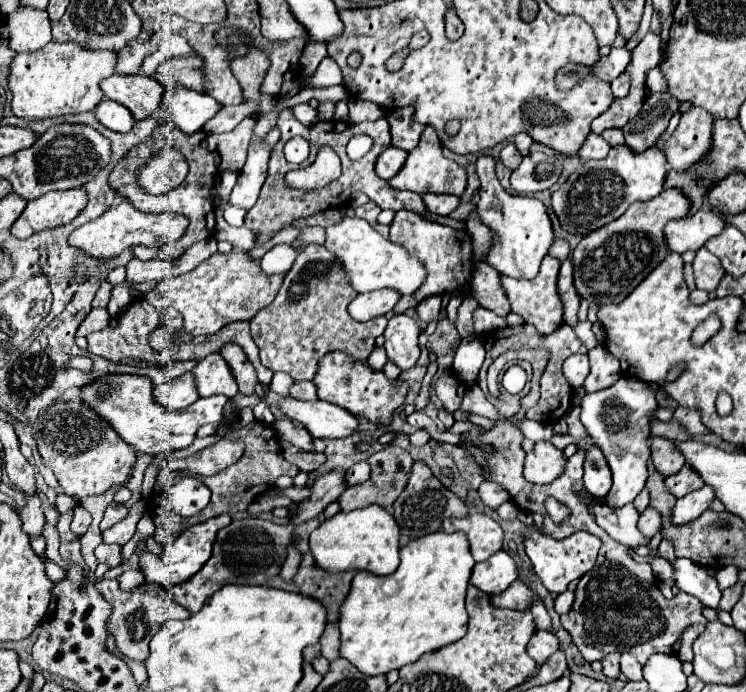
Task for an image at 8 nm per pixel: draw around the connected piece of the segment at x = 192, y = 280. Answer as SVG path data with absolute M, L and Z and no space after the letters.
M231 250L229 254L215 252L195 270L179 278L159 282L145 298L151 306L155 306L155 310L175 308L187 324L187 334L207 336L219 332L231 322L249 322L259 310L267 308L275 300L283 278L285 274L265 274L259 262L253 260L245 250Z

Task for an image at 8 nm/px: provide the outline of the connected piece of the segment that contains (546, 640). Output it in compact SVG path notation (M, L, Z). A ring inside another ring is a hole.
M535 630L535 634L529 640L529 656L533 660L537 660L537 664L543 664L547 660L547 646L545 644L553 644L553 652L559 648L557 636L551 630Z

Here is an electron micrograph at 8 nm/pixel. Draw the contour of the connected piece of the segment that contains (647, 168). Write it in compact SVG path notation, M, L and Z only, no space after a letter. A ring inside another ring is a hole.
M615 146L603 160L583 162L571 176L553 190L551 208L557 214L561 228L575 236L587 236L597 228L617 220L637 200L651 200L663 192L667 160L659 148L631 154L627 146Z

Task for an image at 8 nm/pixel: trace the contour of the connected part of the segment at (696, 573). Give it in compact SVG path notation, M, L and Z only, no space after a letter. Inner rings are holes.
M677 558L671 562L673 572L675 572L675 586L681 592L687 592L695 598L699 598L705 606L717 610L719 600L721 600L721 590L717 586L717 580L707 574L705 568L695 566L695 562Z

